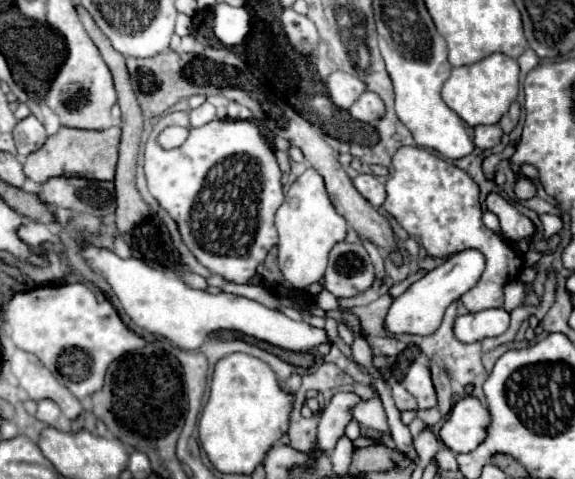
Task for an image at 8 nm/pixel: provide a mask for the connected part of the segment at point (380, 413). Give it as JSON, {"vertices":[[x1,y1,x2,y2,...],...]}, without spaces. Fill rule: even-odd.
{"vertices":[[375,395,373,399,369,399,369,403,357,403,353,407,353,419,359,421,361,425,367,425,367,427,373,427,377,431,383,433,383,443,391,449,397,450,394,441,391,441,391,435,389,435,389,425,387,425,387,415,385,415,385,409,379,401,379,397]]}

